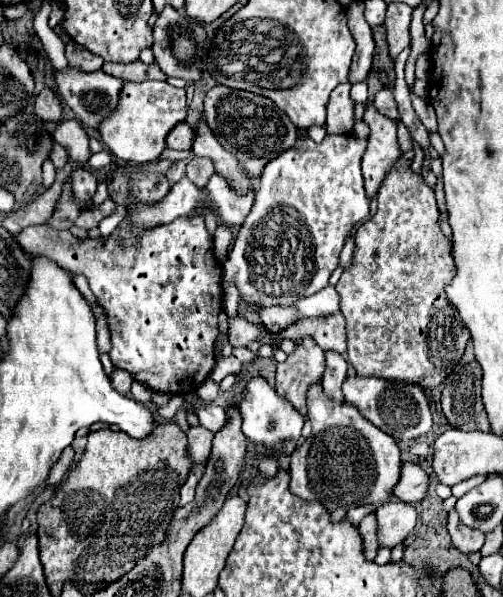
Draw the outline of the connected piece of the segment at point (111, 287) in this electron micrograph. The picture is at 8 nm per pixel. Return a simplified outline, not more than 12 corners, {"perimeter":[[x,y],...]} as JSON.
{"perimeter":[[203,217],[107,243],[31,225],[29,255],[89,279],[109,357],[197,391],[215,365],[221,267]]}

